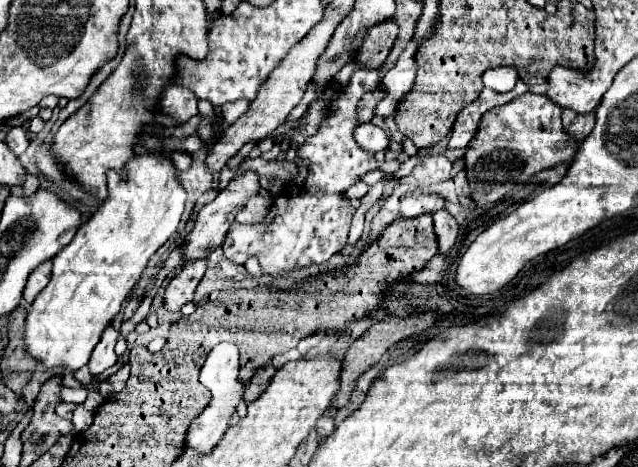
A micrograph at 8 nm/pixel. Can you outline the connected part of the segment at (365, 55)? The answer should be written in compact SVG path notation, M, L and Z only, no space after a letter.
M391 19L375 25L375 29L371 29L371 33L365 35L363 45L358 50L359 67L377 69L379 65L383 65L383 61L387 59L387 55L391 51L395 37L397 37L397 25Z

